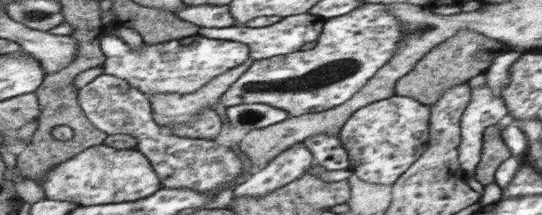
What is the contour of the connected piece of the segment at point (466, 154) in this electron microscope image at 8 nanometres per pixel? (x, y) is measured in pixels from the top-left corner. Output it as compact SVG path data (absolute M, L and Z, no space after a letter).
M475 88L470 106L461 118L461 146L459 162L465 174L475 176L481 165L485 133L488 128L509 119L509 111L503 100L490 88Z

